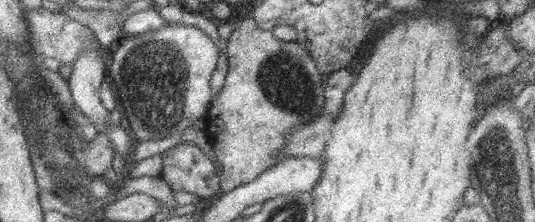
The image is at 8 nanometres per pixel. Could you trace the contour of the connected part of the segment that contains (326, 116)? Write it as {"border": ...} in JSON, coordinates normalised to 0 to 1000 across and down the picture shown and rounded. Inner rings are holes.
{"border":[[[467,72],[462,86],[449,95],[445,122],[434,131],[430,167],[426,167],[426,198],[422,203],[419,243],[424,261],[424,329],[419,347],[419,374],[417,387],[411,392],[411,410],[394,432],[379,545],[381,577],[385,577],[381,590],[383,613],[393,658],[396,658],[404,716],[413,734],[415,775],[406,793],[394,721],[387,712],[374,671],[357,644],[336,640],[333,653],[325,653],[325,662],[312,671],[299,694],[301,779],[295,797],[301,797],[308,824],[314,829],[314,842],[318,842],[321,865],[348,860],[348,869],[363,874],[366,892],[393,887],[402,869],[422,869],[449,829],[471,815],[484,779],[490,779],[497,757],[505,752],[505,743],[516,730],[523,734],[540,707],[576,707],[589,716],[596,680],[609,653],[609,635],[613,635],[617,608],[621,608],[619,554],[632,518],[637,464],[641,468],[643,414],[660,378],[662,356],[665,356],[662,338],[650,329],[650,320],[645,320],[641,306],[617,329],[617,338],[604,360],[598,329],[594,329],[594,311],[589,302],[587,270],[576,252],[576,234],[572,234],[568,216],[561,216],[561,203],[555,203],[551,189],[531,189],[512,176],[505,135],[490,140],[490,131],[482,131],[477,95]]]}

